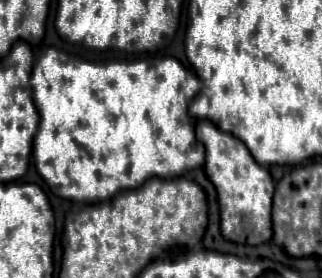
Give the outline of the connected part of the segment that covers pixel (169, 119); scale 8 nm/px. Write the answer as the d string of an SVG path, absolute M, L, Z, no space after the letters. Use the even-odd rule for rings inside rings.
M48 49L32 71L32 93L40 113L34 159L46 185L64 199L96 203L128 187L140 187L148 177L172 179L200 167L204 145L196 139L194 121L188 115L188 97L198 93L198 83L192 87L190 79L192 73L174 57L102 61L100 51L82 49L80 55Z

